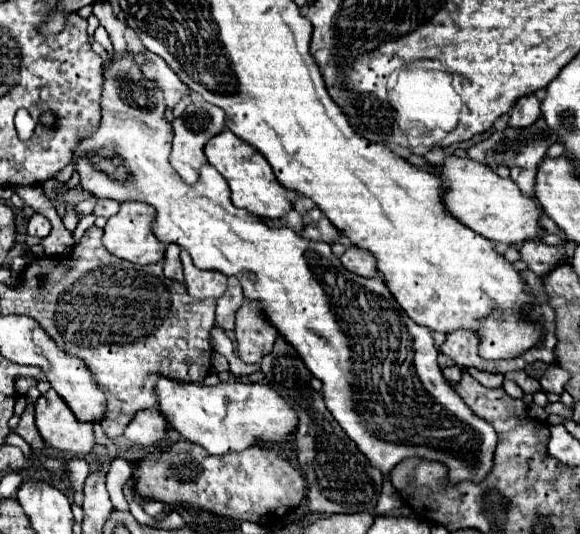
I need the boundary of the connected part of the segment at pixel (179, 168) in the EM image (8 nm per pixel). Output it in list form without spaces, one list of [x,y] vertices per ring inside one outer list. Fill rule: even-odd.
[[[195,99],[187,109],[185,109],[185,115],[175,119],[173,121],[173,131],[175,131],[175,137],[173,137],[173,151],[171,151],[171,165],[173,169],[181,175],[181,179],[185,183],[197,183],[199,181],[199,169],[203,165],[207,165],[207,157],[205,157],[205,143],[209,139],[213,139],[215,135],[219,135],[221,131],[225,129],[225,113],[223,109],[203,101],[203,99]]]

